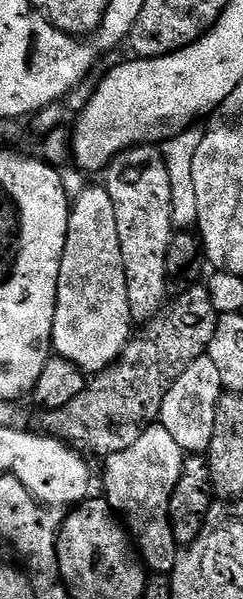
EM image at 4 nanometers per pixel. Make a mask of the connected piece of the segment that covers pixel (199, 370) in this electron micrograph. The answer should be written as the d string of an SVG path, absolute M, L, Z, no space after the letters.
M209 355L199 357L167 387L158 424L163 425L181 446L184 454L199 455L211 446L213 423L217 423L217 403L223 398L225 386L217 363Z

